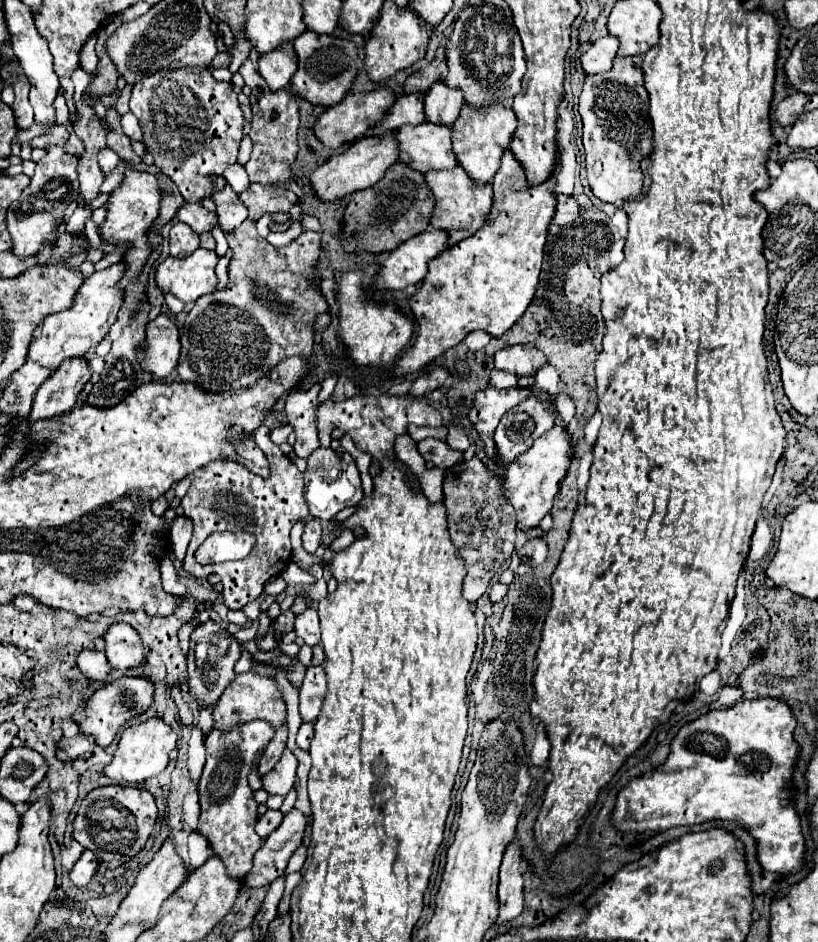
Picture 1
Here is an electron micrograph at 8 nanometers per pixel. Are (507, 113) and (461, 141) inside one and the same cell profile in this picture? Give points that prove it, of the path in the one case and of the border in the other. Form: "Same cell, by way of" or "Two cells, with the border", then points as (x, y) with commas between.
Same cell, by way of (485, 135)

